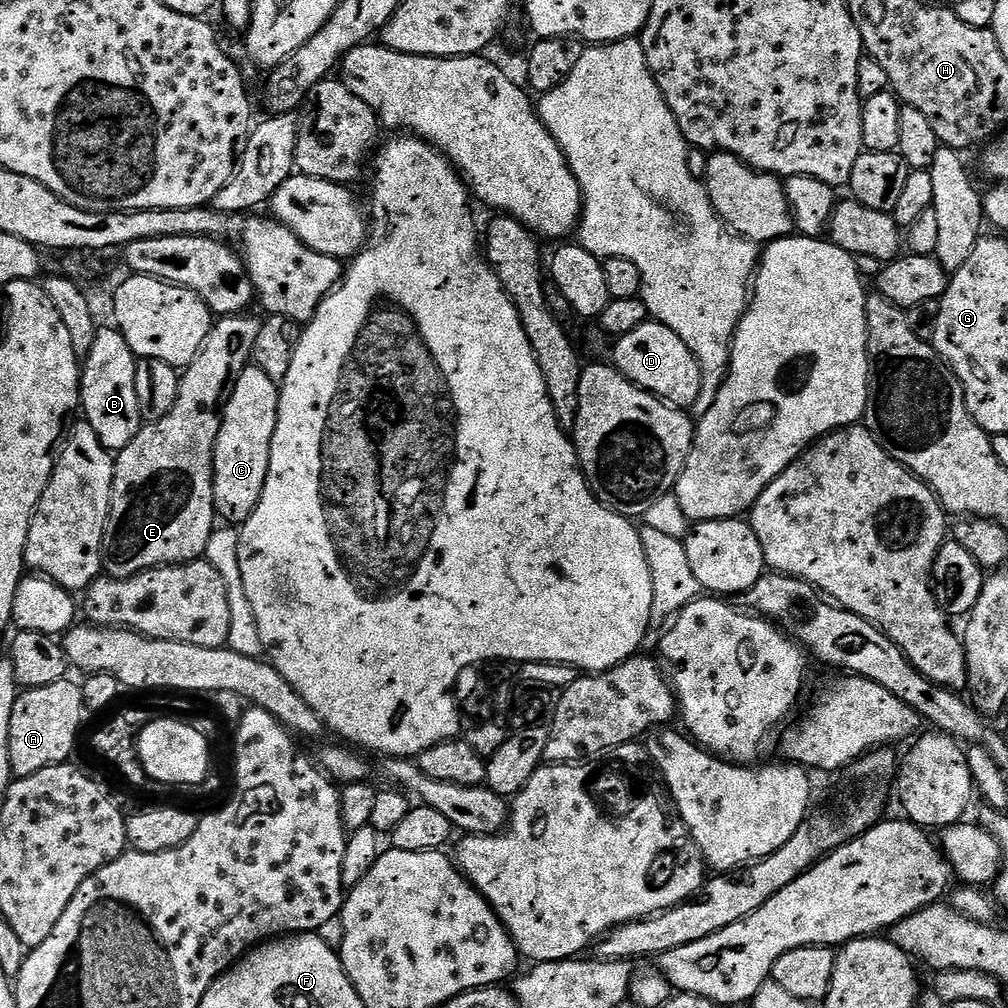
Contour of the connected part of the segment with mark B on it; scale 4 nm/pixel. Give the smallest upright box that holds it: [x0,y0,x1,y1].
[80,326,145,454]

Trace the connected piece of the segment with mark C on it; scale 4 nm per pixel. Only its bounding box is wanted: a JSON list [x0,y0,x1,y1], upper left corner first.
[212,363,280,525]

